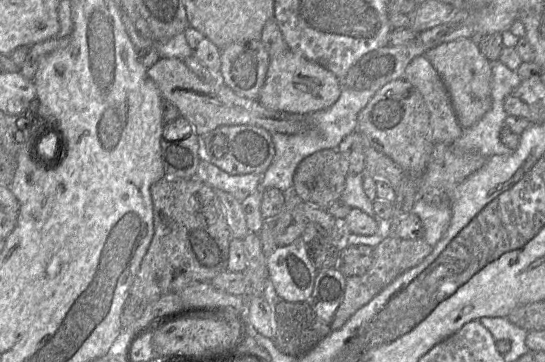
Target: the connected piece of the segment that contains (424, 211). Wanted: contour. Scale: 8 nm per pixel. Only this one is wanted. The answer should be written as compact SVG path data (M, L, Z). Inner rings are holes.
M418 197L414 202L412 213L416 214L423 224L423 239L434 247L450 225L450 200L442 199L441 202L432 203Z

